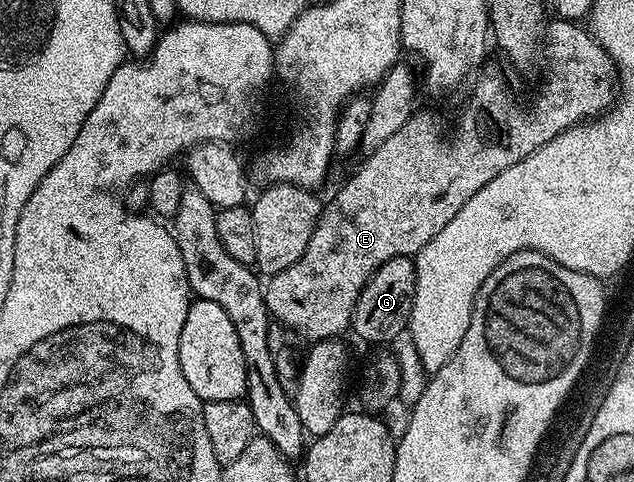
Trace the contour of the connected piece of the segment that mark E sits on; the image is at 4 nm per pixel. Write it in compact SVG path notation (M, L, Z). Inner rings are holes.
M559 17L553 20L546 27L548 72L540 87L540 96L529 105L528 111L512 96L502 76L477 74L476 84L468 95L468 107L461 109L456 132L449 137L448 143L444 140L443 129L430 116L413 113L398 133L393 133L385 143L378 145L378 149L367 152L365 159L368 160L349 177L348 184L329 203L327 200L303 257L290 265L290 269L282 269L282 273L267 280L263 288L264 300L269 316L279 326L309 341L343 336L343 331L351 328L352 314L362 289L374 272L386 265L386 261L420 251L436 233L454 221L454 213L458 213L458 209L462 209L462 205L466 205L486 181L494 181L502 169L518 165L518 161L530 157L530 153L558 137L558 133L568 127L589 122L612 106L618 95L618 72L606 49L602 49L602 45L598 45L596 38L579 22Z

